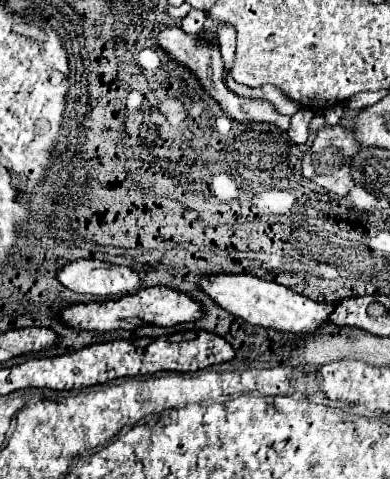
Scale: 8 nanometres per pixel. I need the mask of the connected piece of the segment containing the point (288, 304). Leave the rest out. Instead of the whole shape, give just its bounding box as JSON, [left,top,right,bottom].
[201,274,337,336]

